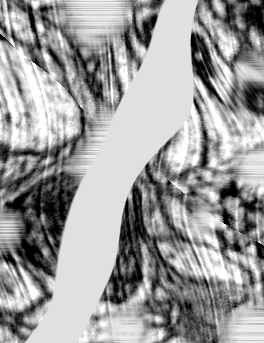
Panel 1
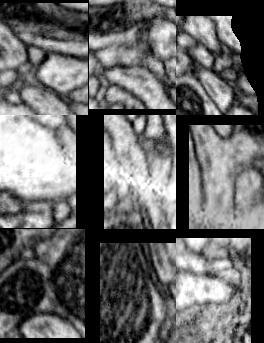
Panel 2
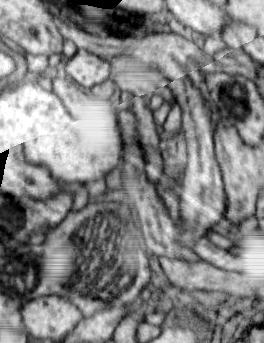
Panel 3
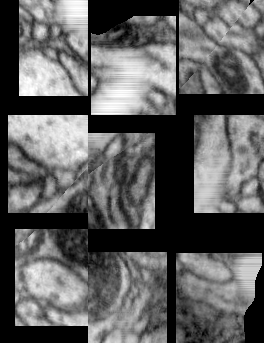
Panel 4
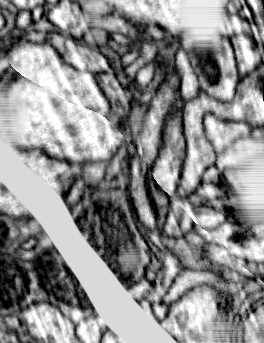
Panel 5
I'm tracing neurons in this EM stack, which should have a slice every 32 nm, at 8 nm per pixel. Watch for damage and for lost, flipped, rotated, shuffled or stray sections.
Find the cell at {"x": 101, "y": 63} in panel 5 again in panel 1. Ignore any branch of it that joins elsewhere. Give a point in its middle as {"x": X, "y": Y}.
{"x": 17, "y": 21}

